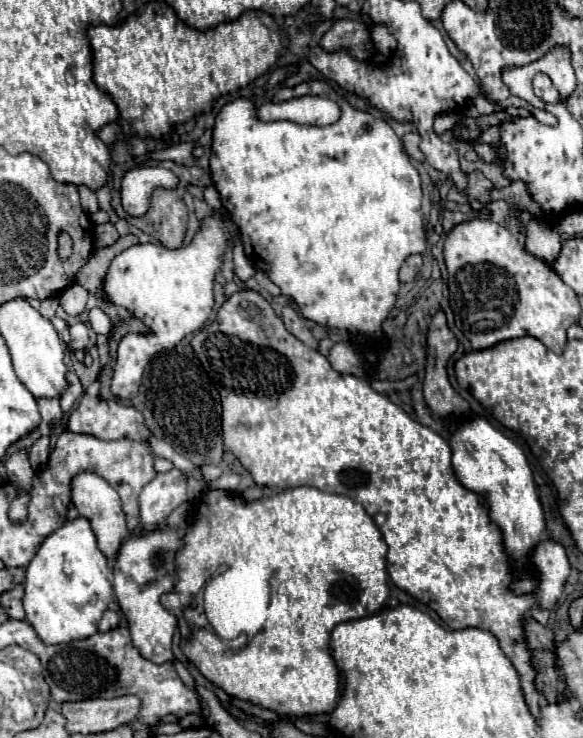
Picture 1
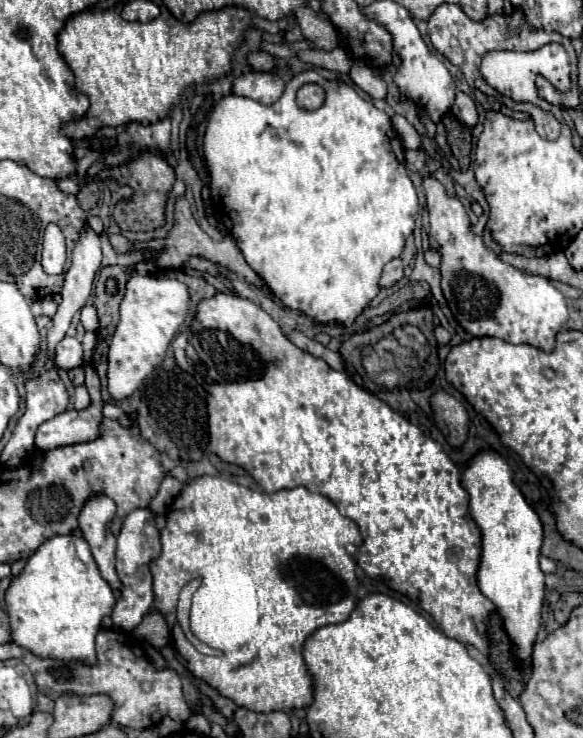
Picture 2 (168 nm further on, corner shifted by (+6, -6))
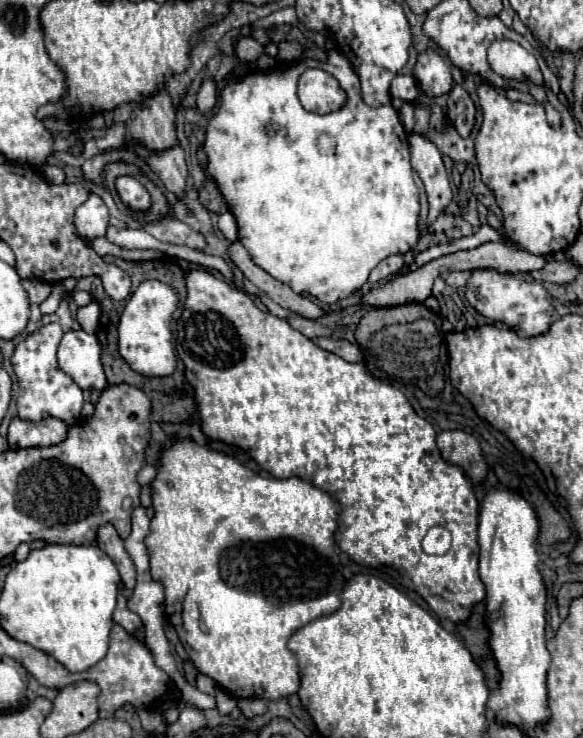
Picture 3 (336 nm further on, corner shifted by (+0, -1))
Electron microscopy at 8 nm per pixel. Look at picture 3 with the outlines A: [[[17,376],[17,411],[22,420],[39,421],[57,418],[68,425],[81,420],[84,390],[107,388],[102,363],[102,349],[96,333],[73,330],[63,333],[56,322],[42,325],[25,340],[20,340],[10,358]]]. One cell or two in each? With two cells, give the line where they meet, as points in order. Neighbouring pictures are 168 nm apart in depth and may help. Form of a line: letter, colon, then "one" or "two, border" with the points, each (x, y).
A: two, border (64, 333), (56, 349), (57, 364), (81, 391)

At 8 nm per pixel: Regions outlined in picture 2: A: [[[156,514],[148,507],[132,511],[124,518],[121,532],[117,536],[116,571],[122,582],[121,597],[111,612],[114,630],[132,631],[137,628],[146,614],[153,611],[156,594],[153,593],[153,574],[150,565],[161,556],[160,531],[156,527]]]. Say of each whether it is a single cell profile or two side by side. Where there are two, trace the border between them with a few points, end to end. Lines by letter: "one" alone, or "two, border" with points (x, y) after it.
A: one

